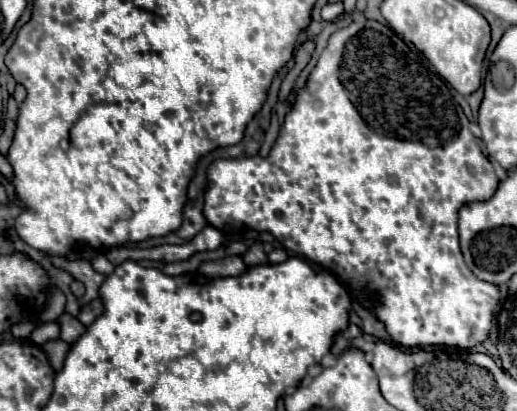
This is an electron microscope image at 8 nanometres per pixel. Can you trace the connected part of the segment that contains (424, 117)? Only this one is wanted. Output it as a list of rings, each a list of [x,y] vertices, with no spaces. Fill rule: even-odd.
[[[353,21],[351,25],[335,31],[321,53],[313,73],[309,75],[309,81],[305,89],[297,95],[297,101],[293,109],[287,113],[285,123],[279,131],[277,143],[271,149],[267,159],[249,157],[249,159],[217,159],[209,167],[209,179],[211,185],[205,193],[205,207],[203,213],[215,229],[221,233],[237,233],[245,227],[257,229],[257,231],[269,231],[273,233],[289,251],[301,253],[313,263],[319,263],[331,271],[335,271],[341,279],[349,281],[351,289],[357,295],[363,295],[363,287],[379,291],[381,303],[377,305],[377,317],[385,323],[389,335],[393,341],[415,347],[415,345],[453,345],[469,349],[481,341],[487,339],[493,319],[493,309],[499,303],[499,289],[487,281],[477,279],[469,267],[463,261],[461,249],[459,249],[459,235],[457,235],[457,211],[461,205],[471,201],[485,201],[489,199],[497,189],[497,175],[493,171],[491,161],[483,155],[475,135],[469,131],[469,119],[465,117],[461,105],[455,101],[451,87],[447,81],[439,77],[435,67],[425,59],[421,51],[407,45],[393,29],[377,23],[377,21]]]

